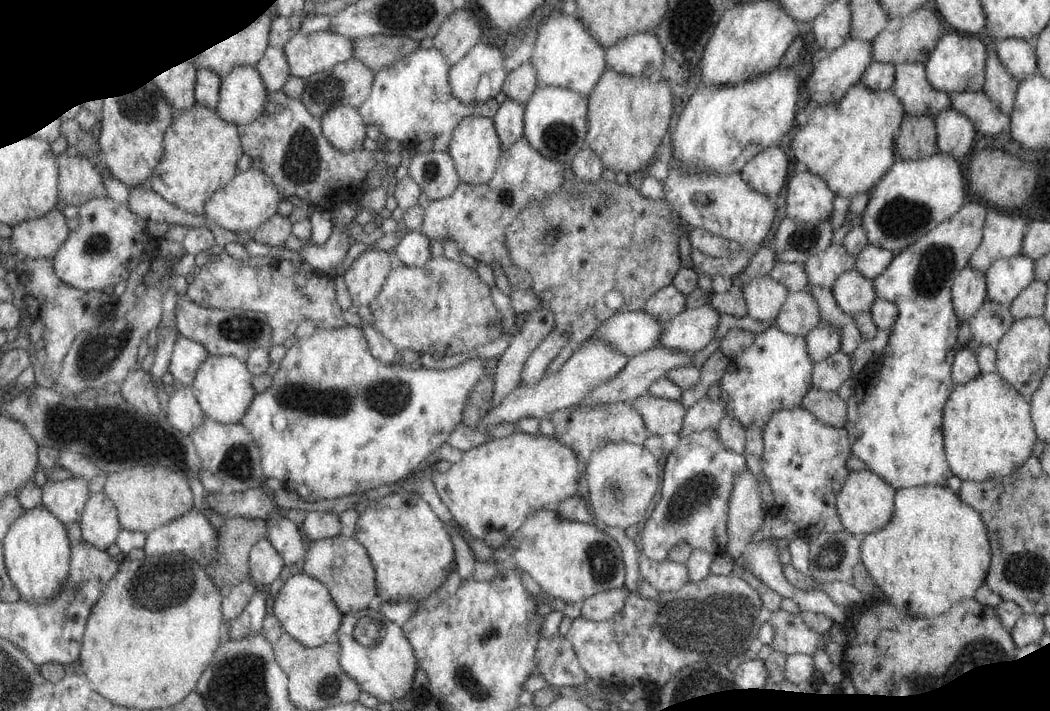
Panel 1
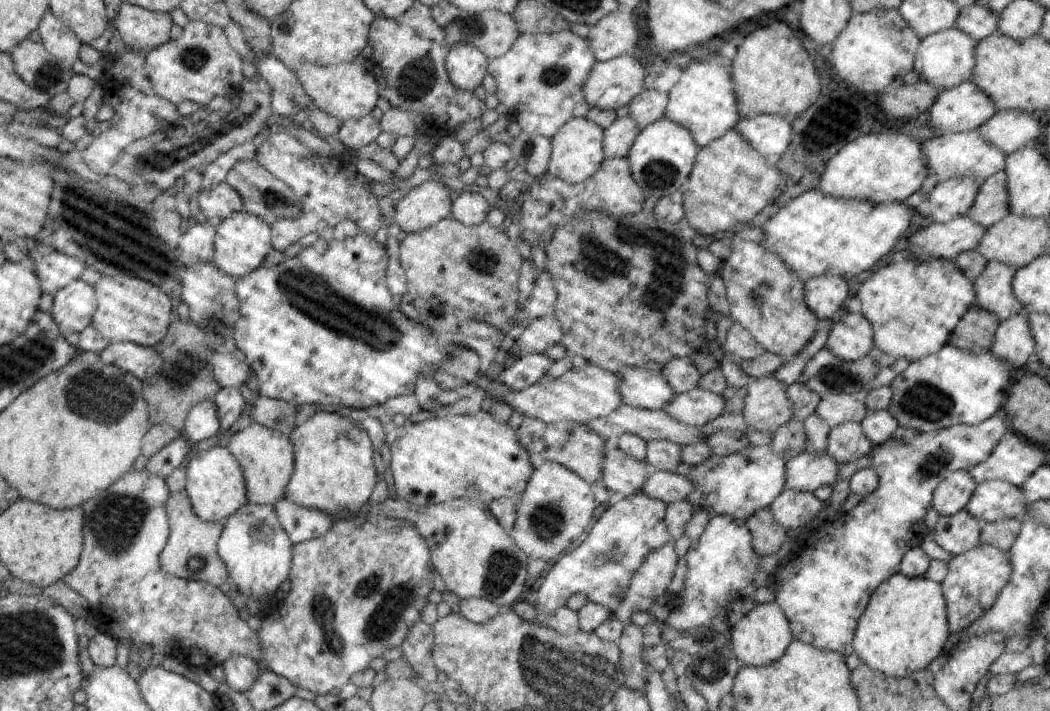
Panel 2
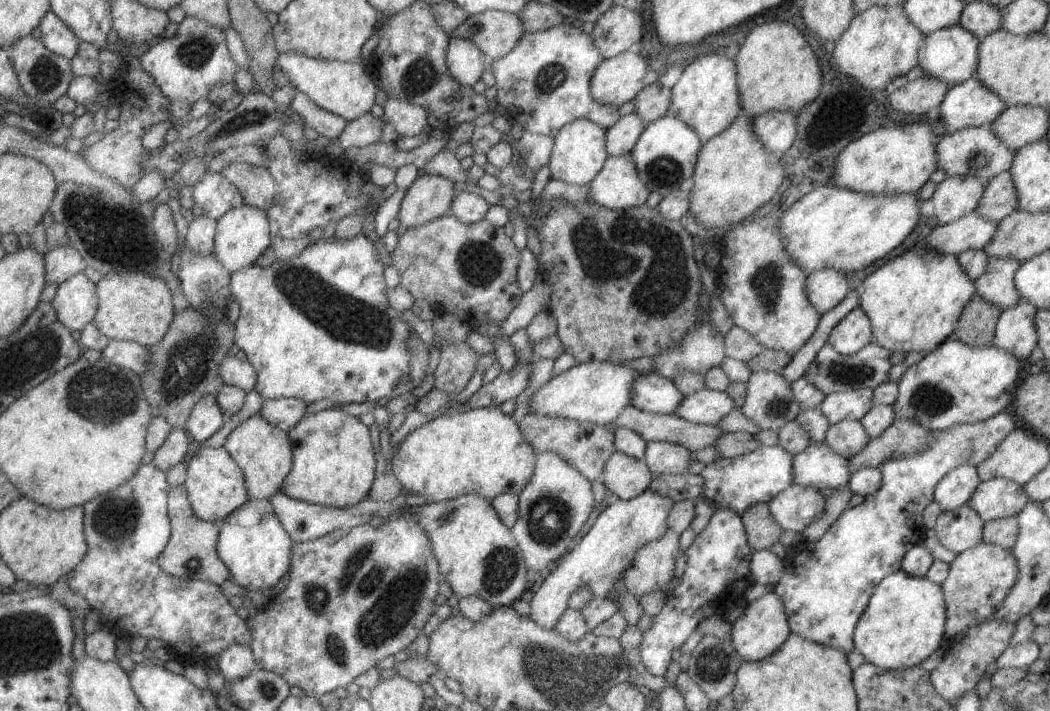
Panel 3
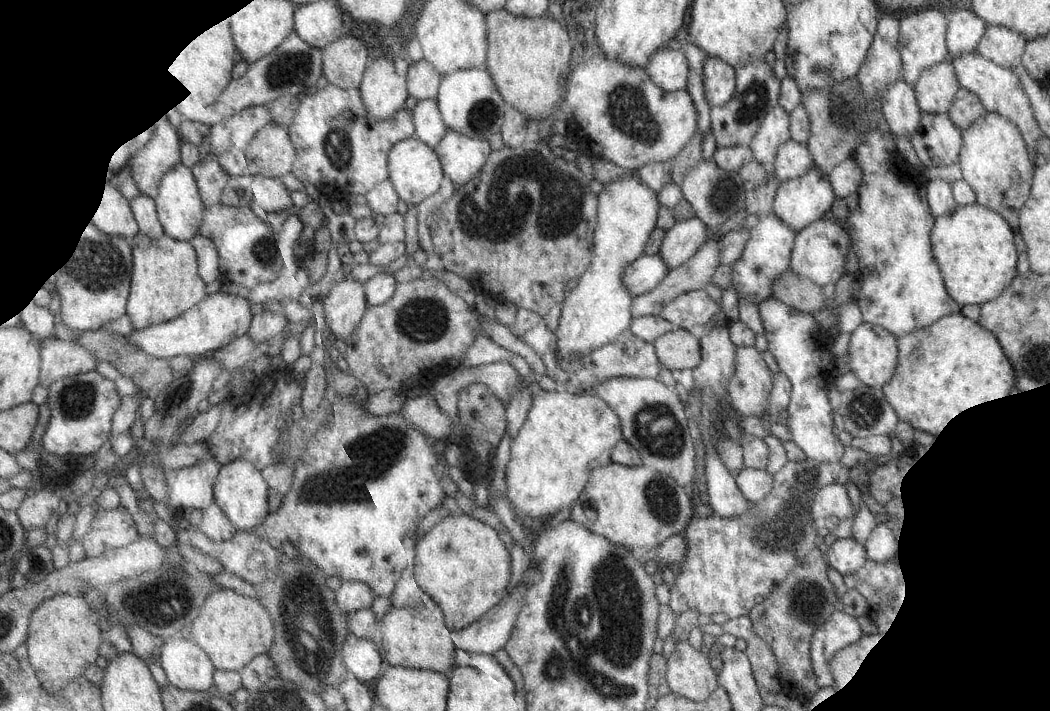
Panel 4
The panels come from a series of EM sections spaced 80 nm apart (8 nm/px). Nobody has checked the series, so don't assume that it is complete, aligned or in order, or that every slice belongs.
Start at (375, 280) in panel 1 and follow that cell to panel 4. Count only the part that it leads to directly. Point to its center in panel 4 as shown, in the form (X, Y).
(344, 305)

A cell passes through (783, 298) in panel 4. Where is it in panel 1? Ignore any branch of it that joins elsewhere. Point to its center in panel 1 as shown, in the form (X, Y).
(828, 407)

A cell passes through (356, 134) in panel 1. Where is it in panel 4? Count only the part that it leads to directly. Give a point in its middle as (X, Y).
(269, 194)

